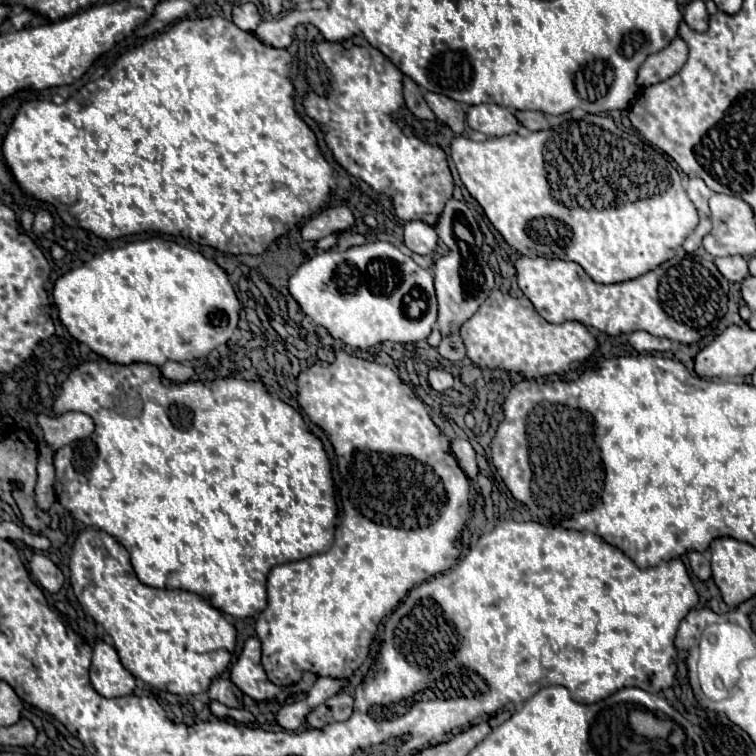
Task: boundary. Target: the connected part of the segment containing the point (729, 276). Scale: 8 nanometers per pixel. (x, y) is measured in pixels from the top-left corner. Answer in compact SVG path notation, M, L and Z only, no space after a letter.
M729 255L729 257L717 257L715 259L717 269L727 281L743 281L749 271L747 271L747 259L741 255Z

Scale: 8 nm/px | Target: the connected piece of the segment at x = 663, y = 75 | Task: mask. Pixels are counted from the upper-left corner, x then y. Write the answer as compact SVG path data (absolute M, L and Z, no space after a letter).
M675 37L665 49L661 49L645 59L645 63L641 65L639 75L637 75L637 85L649 87L649 85L655 85L655 83L661 83L661 81L673 77L675 73L681 71L687 57L689 57L689 49L687 49L685 41L681 37Z

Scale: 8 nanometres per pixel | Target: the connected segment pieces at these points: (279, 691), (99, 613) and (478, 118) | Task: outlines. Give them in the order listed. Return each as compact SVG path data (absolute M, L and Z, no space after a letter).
M249 637L245 641L243 653L237 659L237 663L231 667L231 681L249 697L257 701L273 701L273 703L285 703L295 693L305 693L313 687L317 681L317 675L305 671L301 681L289 687L279 687L271 683L265 675L265 669L261 665L261 641L257 637Z
M85 529L83 533L79 533L71 551L69 569L77 601L81 603L85 613L95 619L95 623L101 623L105 627L105 631L113 637L121 663L143 683L155 685L155 689L163 689L175 695L197 695L205 693L211 681L229 667L237 643L237 633L235 627L225 619L225 615L197 593L143 585L133 571L127 549L105 531Z
M483 103L483 105L471 105L467 109L467 125L475 131L481 131L485 135L501 137L511 131L517 131L521 125L515 119L515 115L501 105L495 103Z

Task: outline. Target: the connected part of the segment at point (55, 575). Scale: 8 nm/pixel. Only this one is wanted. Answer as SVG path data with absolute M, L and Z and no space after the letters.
M35 553L31 563L29 563L29 567L31 567L31 577L43 589L47 589L49 593L57 593L61 589L61 585L63 585L63 573L59 571L59 567L49 557Z

